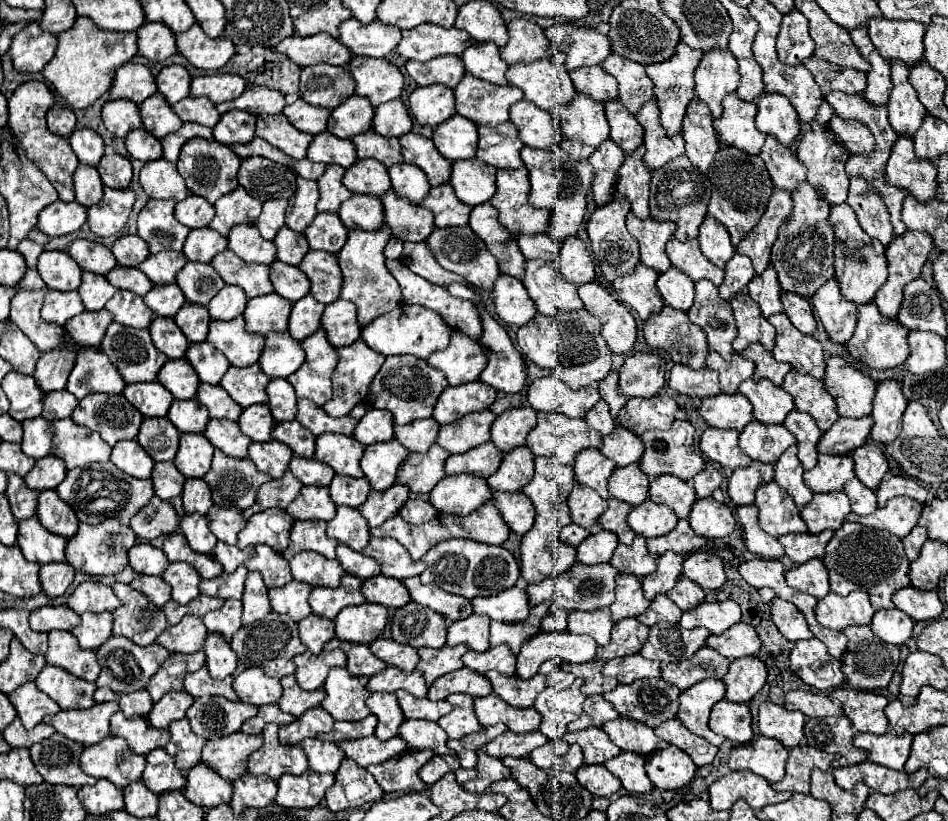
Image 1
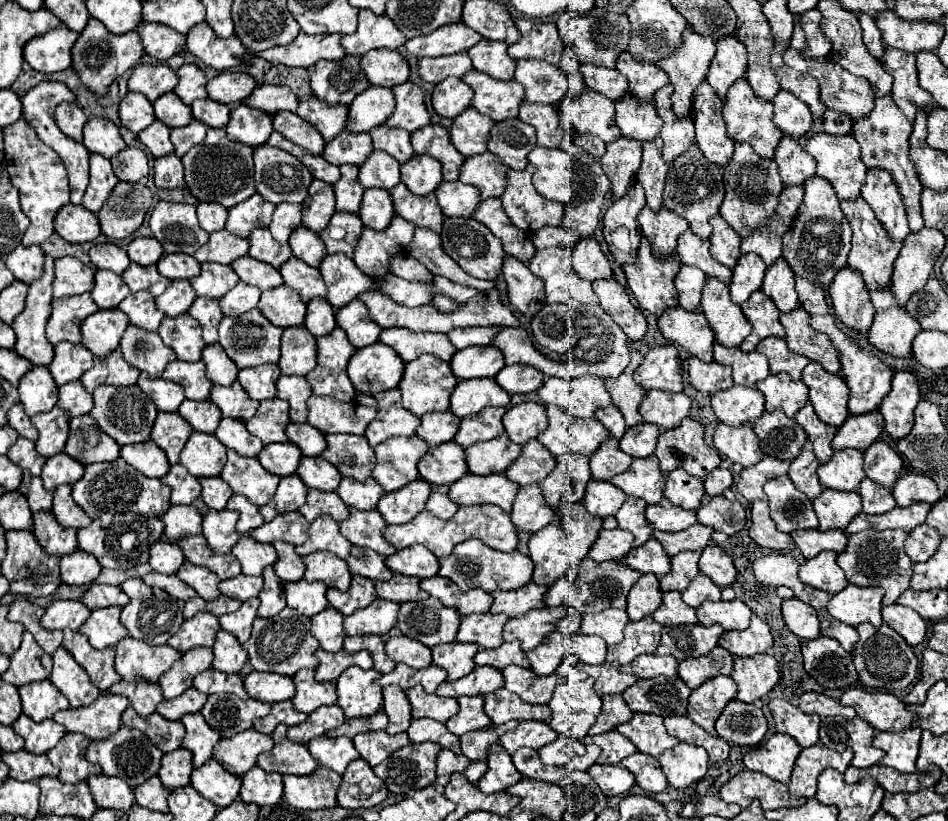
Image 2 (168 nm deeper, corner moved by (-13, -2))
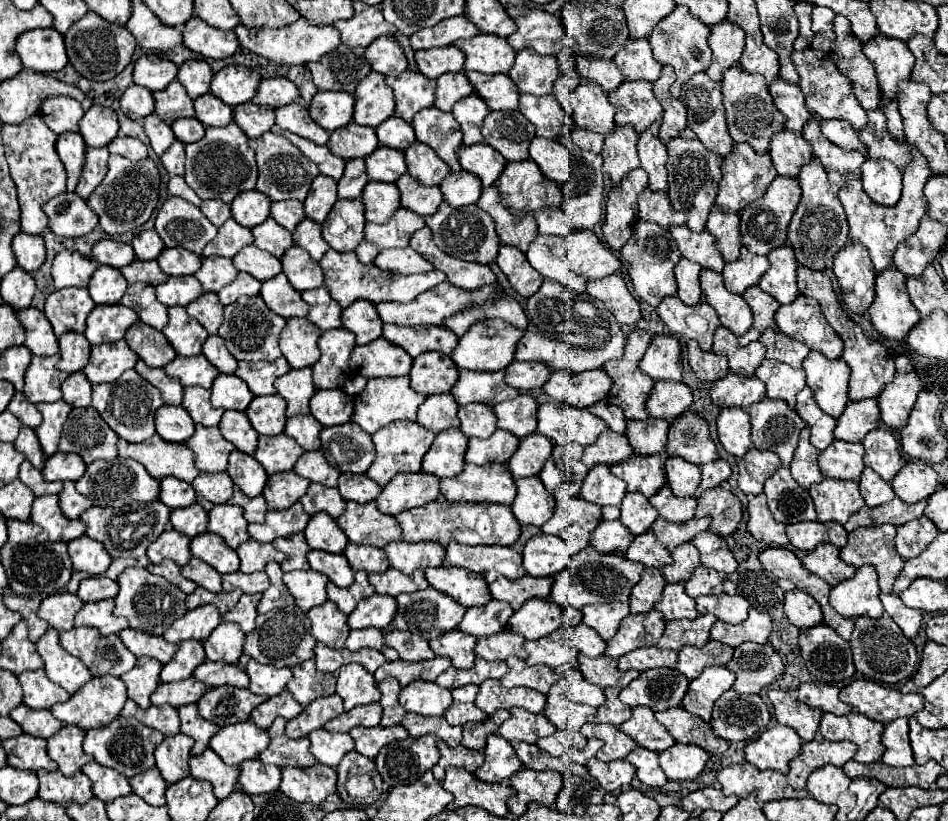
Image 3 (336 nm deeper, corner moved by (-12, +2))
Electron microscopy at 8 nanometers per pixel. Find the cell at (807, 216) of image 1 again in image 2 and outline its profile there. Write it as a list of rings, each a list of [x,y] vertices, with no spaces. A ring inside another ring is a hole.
[[[812,177],[804,183],[804,201],[798,209],[798,217],[790,231],[784,233],[784,253],[782,257],[788,261],[796,277],[804,277],[806,281],[820,283],[828,287],[836,273],[846,267],[846,257],[850,251],[852,229],[844,219],[840,209],[840,201],[832,189],[832,185],[820,177]]]

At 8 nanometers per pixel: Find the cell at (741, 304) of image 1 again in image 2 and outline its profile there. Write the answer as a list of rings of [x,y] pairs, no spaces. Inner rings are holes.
[[[762,291],[752,293],[752,297],[750,297],[748,301],[744,301],[740,307],[742,307],[746,319],[748,319],[748,321],[752,323],[752,327],[754,327],[752,335],[740,345],[742,351],[746,351],[746,353],[754,351],[756,345],[758,345],[762,339],[770,337],[770,335],[782,337],[782,339],[786,337],[786,331],[784,331],[784,327],[782,327],[780,321],[778,321],[780,311],[776,309],[774,301],[772,301],[768,295],[764,295]]]

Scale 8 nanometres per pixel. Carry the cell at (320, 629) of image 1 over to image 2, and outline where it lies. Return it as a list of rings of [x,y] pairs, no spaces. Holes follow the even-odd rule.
[[[326,607],[324,611],[320,611],[320,613],[316,613],[312,617],[310,631],[318,639],[318,643],[320,643],[320,647],[324,651],[332,651],[332,653],[340,651],[342,649],[342,641],[346,637],[344,617],[336,609]]]

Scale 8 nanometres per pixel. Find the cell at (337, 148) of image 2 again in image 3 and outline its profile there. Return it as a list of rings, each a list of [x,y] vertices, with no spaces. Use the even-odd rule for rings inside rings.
[[[351,121],[349,125],[335,129],[331,133],[327,147],[331,149],[333,155],[341,159],[353,159],[353,157],[371,155],[379,147],[379,141],[373,127],[363,127]]]

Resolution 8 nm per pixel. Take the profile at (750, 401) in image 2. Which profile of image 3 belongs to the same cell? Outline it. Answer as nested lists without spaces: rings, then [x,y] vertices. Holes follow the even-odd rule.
[[[729,373],[713,383],[709,395],[711,401],[721,409],[723,407],[747,409],[751,403],[757,403],[765,397],[765,385],[757,377],[739,377],[735,373]]]

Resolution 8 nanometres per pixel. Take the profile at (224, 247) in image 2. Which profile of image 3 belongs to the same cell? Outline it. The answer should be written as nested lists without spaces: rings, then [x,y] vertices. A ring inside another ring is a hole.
[[[235,219],[225,221],[223,227],[219,227],[217,237],[203,249],[203,257],[211,255],[223,255],[223,257],[235,257],[237,251],[245,245],[253,243],[253,233],[247,227],[241,227]]]

